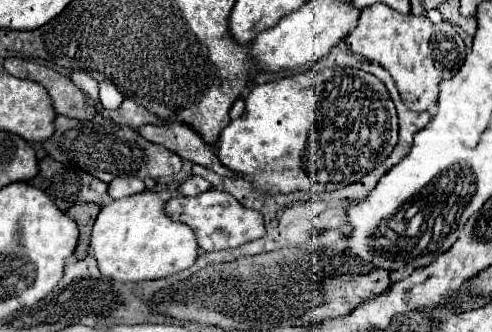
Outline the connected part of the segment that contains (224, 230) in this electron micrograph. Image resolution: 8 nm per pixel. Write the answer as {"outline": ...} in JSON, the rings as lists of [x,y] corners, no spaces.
{"outline":[[[210,189],[198,197],[172,197],[166,203],[166,213],[174,221],[190,225],[198,235],[198,243],[204,251],[222,251],[222,249],[240,247],[264,235],[264,217],[260,211],[246,209],[230,193],[216,189]]]}

